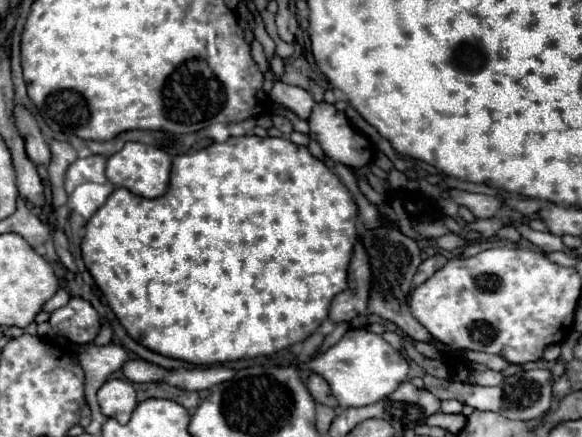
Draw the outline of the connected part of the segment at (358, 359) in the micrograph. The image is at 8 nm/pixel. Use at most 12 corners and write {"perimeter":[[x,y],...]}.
{"perimeter":[[349,329],[299,365],[321,375],[343,409],[391,395],[409,369],[401,351]]}

